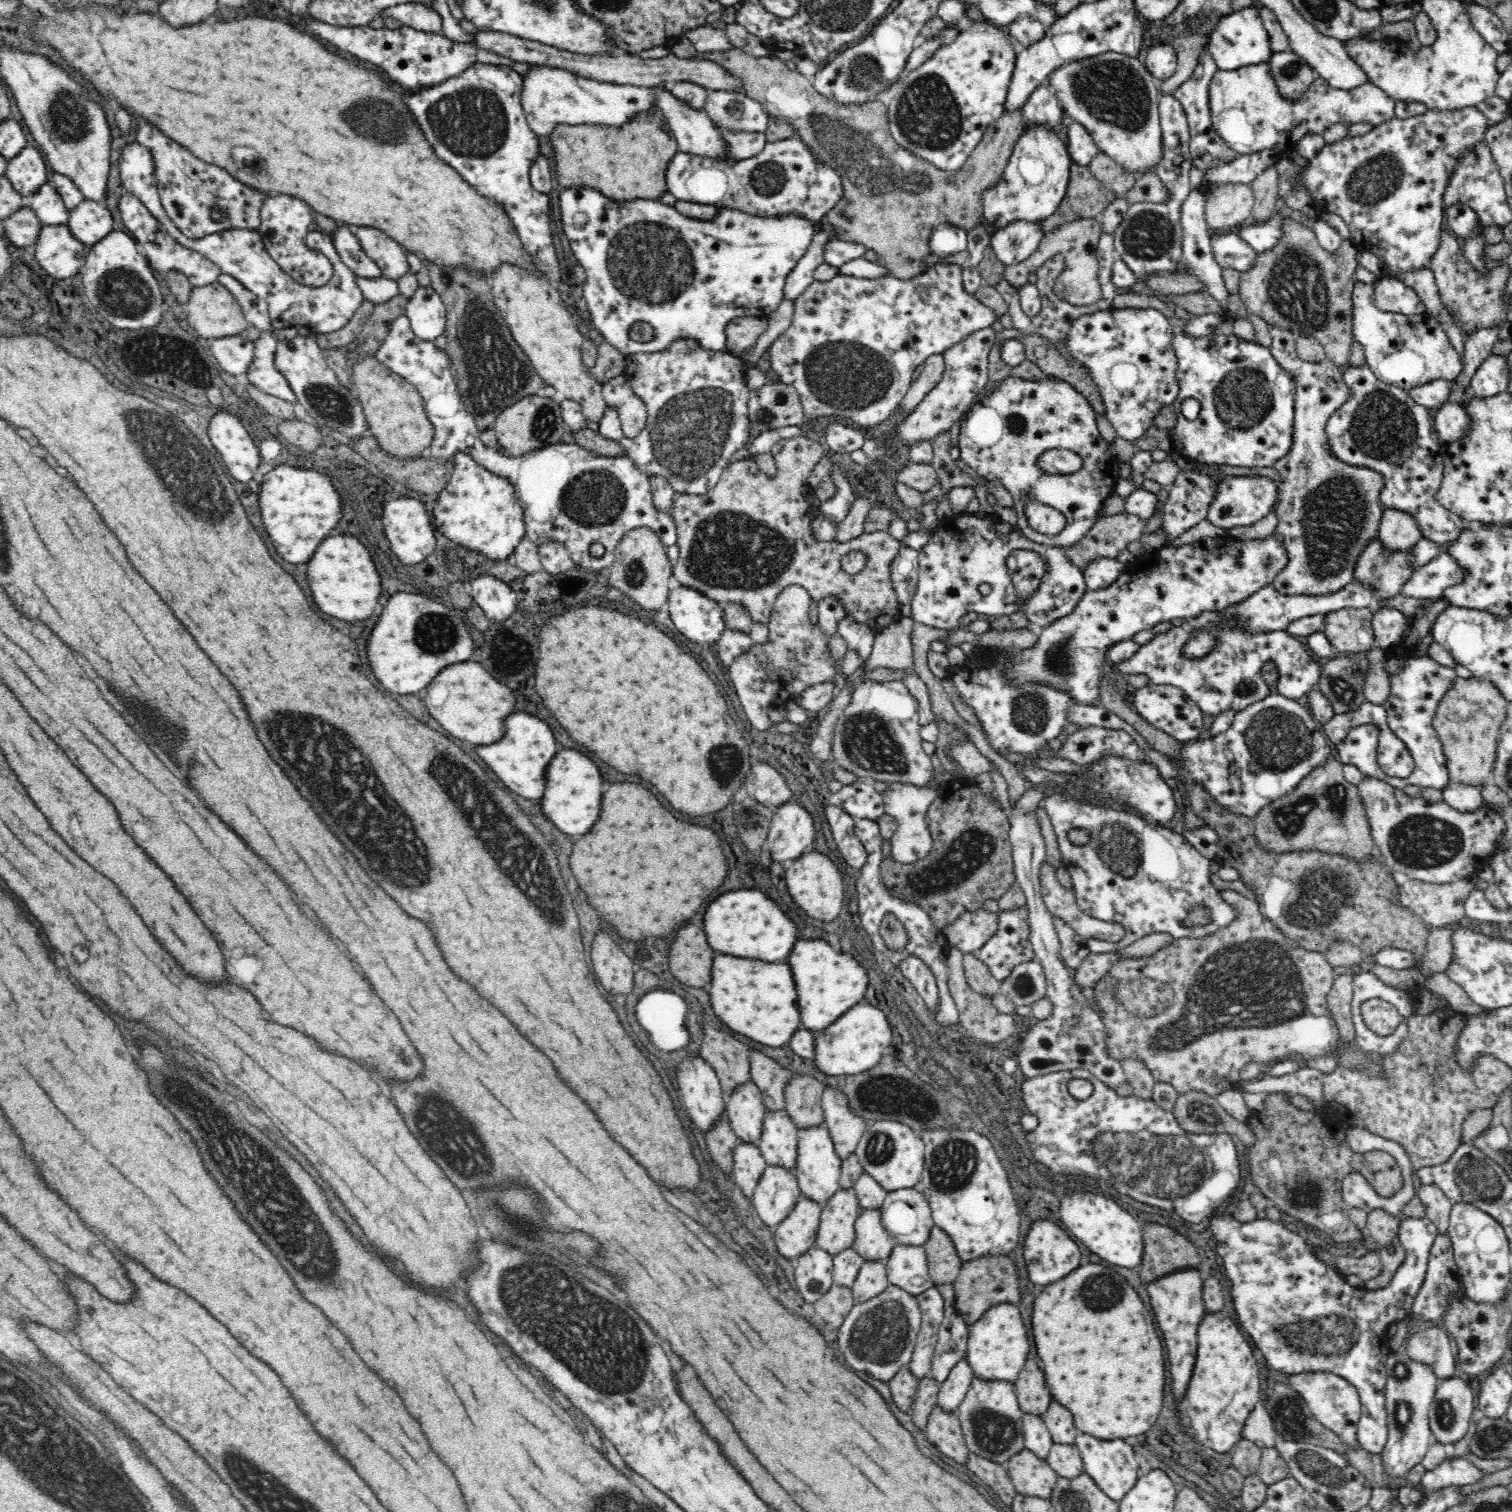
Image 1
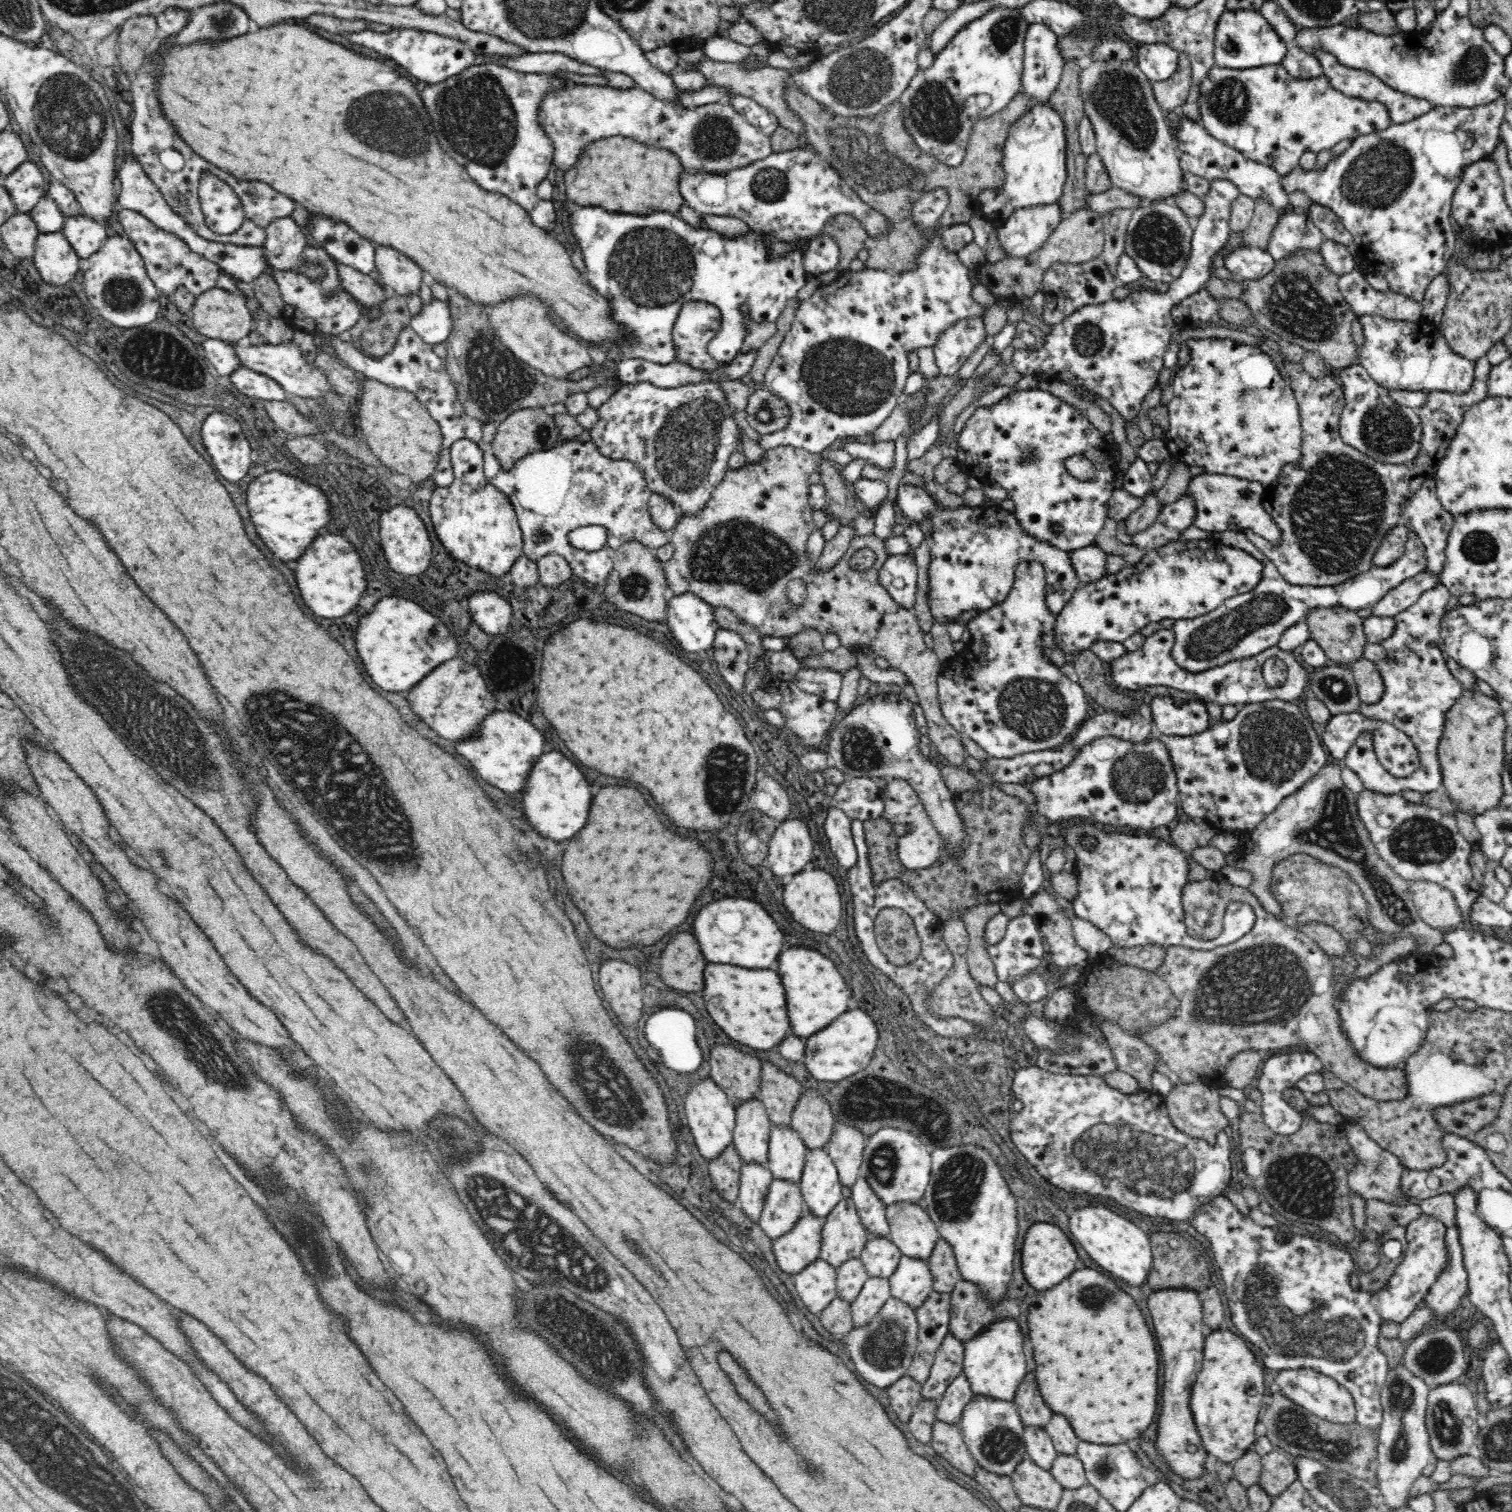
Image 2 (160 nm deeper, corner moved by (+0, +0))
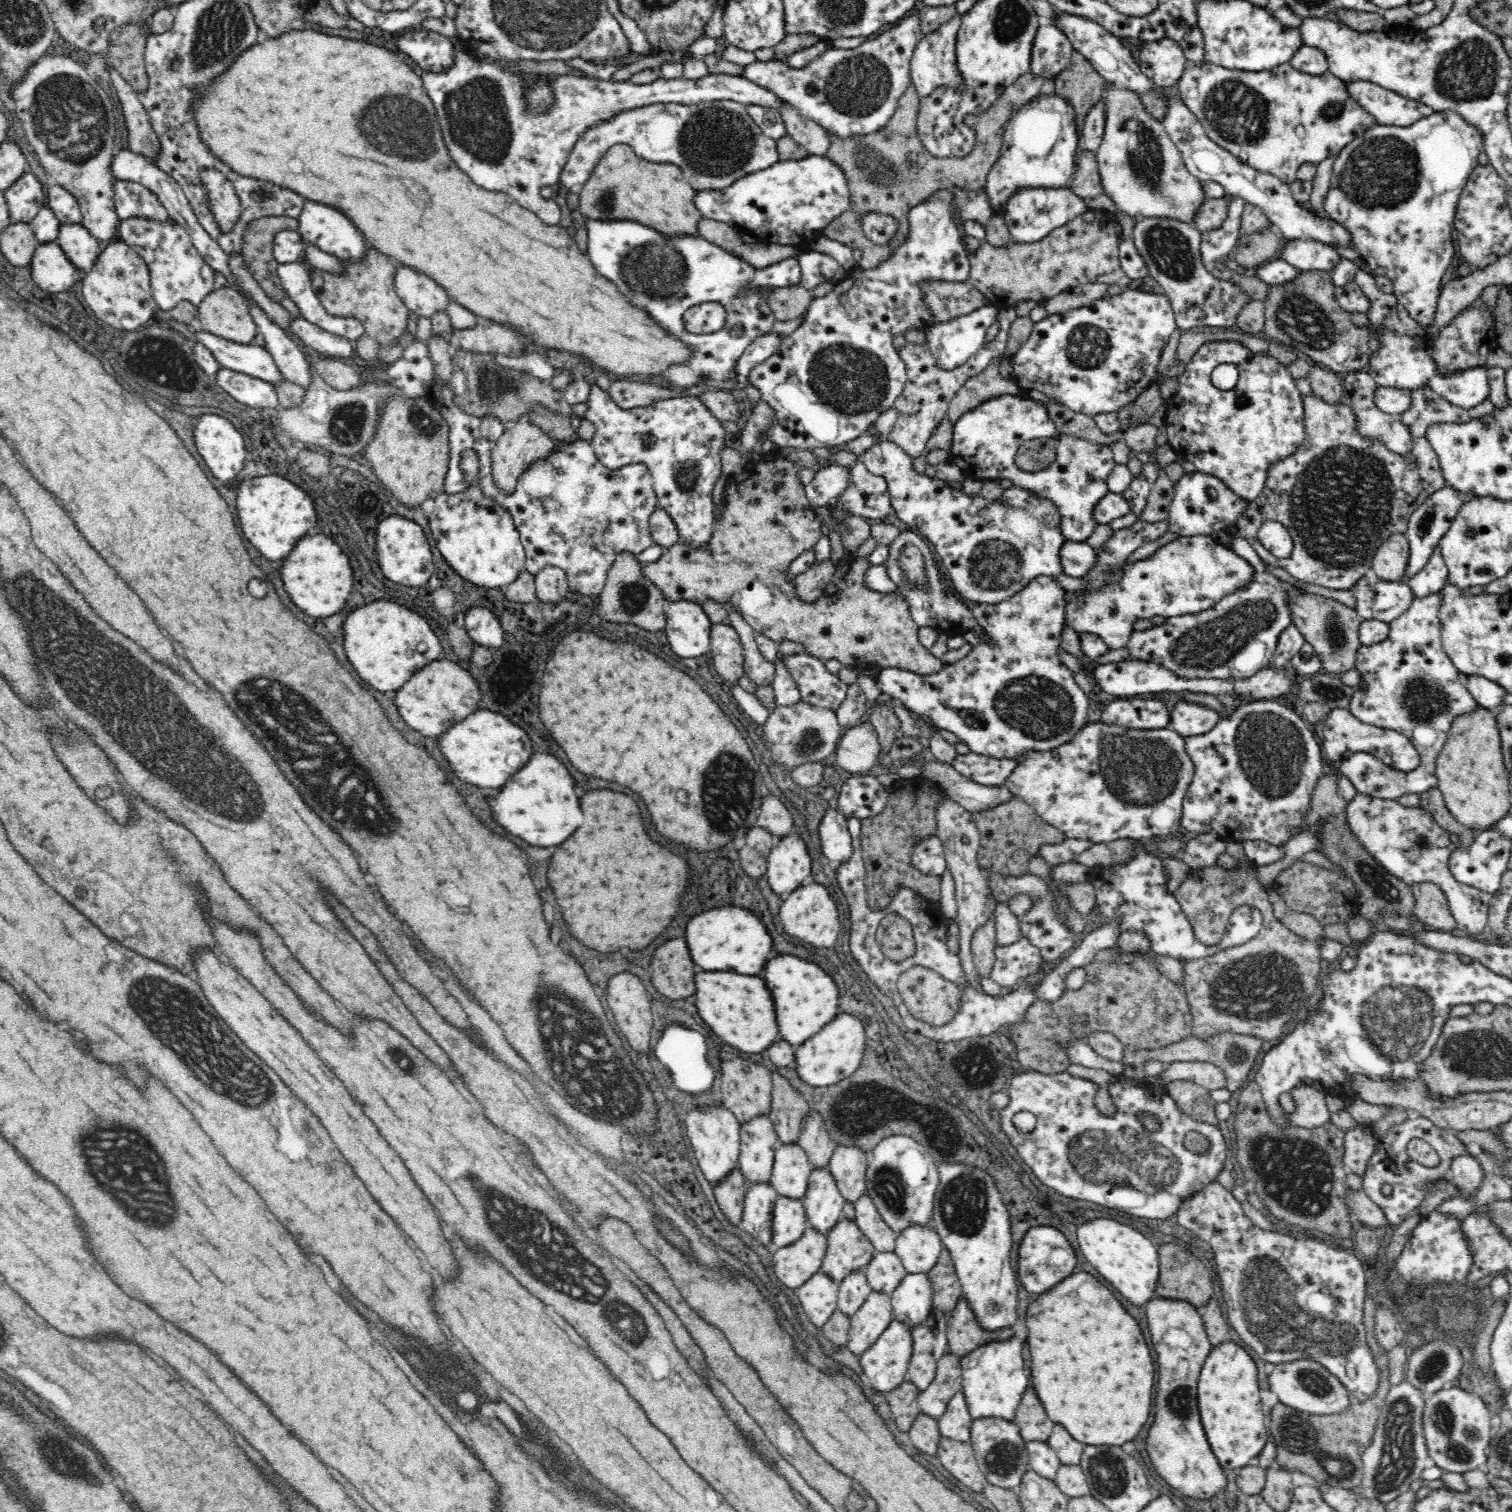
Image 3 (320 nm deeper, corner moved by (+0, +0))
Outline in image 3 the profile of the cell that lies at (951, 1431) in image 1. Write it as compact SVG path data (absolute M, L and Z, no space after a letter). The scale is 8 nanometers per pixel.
M942 1437L938 1443L937 1459L956 1480L976 1493L982 1493L987 1480L976 1462L971 1443L952 1441Z

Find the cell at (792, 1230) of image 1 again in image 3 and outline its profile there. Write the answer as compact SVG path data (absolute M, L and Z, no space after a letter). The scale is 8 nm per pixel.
M807 1223L804 1234L794 1243L773 1252L772 1267L778 1280L794 1291L821 1272L827 1251L827 1235Z

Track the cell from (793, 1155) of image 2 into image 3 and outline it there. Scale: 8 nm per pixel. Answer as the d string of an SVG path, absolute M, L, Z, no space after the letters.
M779 1144L775 1152L770 1184L780 1197L802 1199L813 1169L800 1145Z

